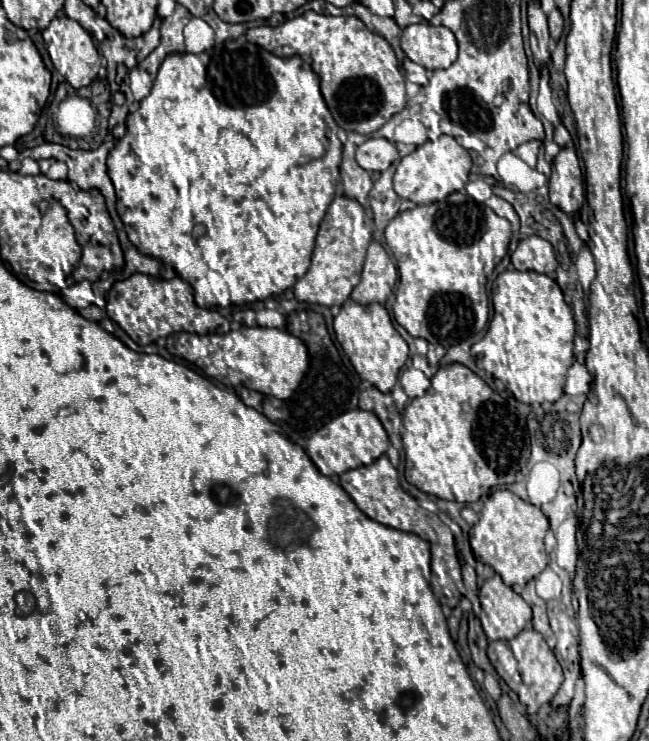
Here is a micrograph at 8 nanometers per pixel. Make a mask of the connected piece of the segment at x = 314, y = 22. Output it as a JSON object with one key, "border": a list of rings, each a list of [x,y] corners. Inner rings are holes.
{"border":[[[308,12],[274,28],[250,28],[246,38],[276,56],[300,56],[309,64],[320,79],[322,96],[334,120],[344,130],[372,134],[406,106],[404,76],[392,46],[374,32],[368,32],[356,16],[320,16]],[[308,40],[316,40],[314,46],[308,46]]]}

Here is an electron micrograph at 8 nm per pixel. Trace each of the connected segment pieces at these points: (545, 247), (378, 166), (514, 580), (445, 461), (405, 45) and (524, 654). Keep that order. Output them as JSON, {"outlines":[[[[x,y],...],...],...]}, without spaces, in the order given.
{"outlines":[[[[538,236],[520,240],[518,248],[512,254],[512,264],[516,270],[534,270],[540,274],[552,274],[558,266],[552,244]]],[[[368,138],[356,150],[356,162],[368,172],[374,172],[374,170],[382,172],[398,158],[400,156],[398,156],[396,144],[388,142],[386,138]]],[[[510,490],[492,492],[480,512],[478,524],[470,530],[470,546],[474,558],[492,566],[504,584],[526,586],[548,566],[548,554],[544,550],[544,534],[548,532],[548,518],[540,508],[524,502]]],[[[448,364],[444,368],[438,368],[428,392],[422,398],[410,400],[402,418],[406,480],[418,490],[444,500],[472,504],[492,486],[512,484],[516,472],[520,470],[520,456],[522,452],[526,452],[528,446],[528,430],[524,424],[522,434],[522,422],[518,418],[518,412],[510,408],[508,402],[498,392],[494,392],[482,378],[478,378],[470,368],[462,364]]],[[[430,22],[406,26],[400,36],[400,46],[412,62],[426,70],[450,68],[458,56],[458,42],[452,30]]],[[[532,628],[522,630],[516,638],[512,638],[510,641],[489,642],[487,655],[498,676],[518,694],[520,704],[524,706],[526,714],[532,714],[540,706],[548,704],[556,696],[556,692],[564,680],[562,668],[554,656],[554,652],[548,648],[542,634],[538,634]]]]}

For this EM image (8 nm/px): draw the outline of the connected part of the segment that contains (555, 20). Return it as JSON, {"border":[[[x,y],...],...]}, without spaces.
{"border":[[[554,8],[554,10],[548,14],[548,26],[550,26],[550,36],[552,36],[554,40],[558,40],[560,34],[562,34],[562,30],[564,30],[564,18],[562,18],[562,14],[560,14],[558,8]]]}

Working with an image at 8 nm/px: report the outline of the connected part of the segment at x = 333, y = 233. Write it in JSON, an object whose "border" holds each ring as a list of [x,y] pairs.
{"border":[[[336,196],[320,224],[310,270],[296,282],[296,300],[320,306],[342,306],[360,282],[366,248],[372,240],[372,220],[364,208],[346,196]]]}

